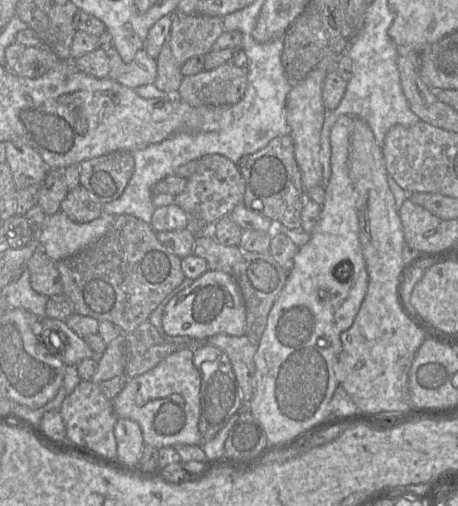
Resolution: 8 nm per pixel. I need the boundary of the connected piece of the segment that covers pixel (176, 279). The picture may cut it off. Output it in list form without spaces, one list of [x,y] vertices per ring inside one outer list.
[[[128,214],[112,217],[112,224],[98,241],[57,261],[56,267],[62,279],[63,293],[72,301],[74,313],[93,317],[98,321],[112,322],[124,334],[132,332],[147,321],[164,298],[186,278],[181,267],[181,258],[158,240],[157,232],[149,223]]]

